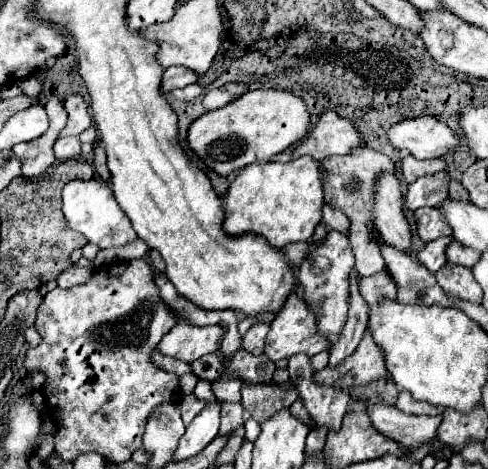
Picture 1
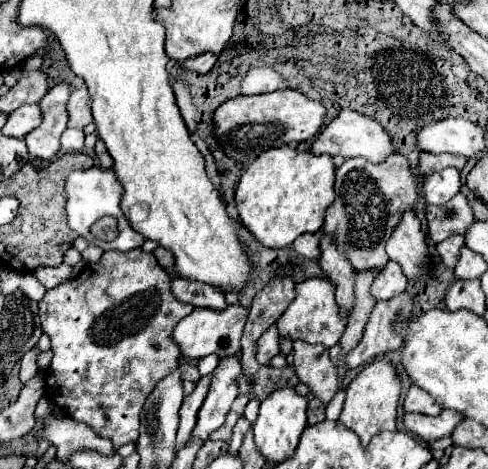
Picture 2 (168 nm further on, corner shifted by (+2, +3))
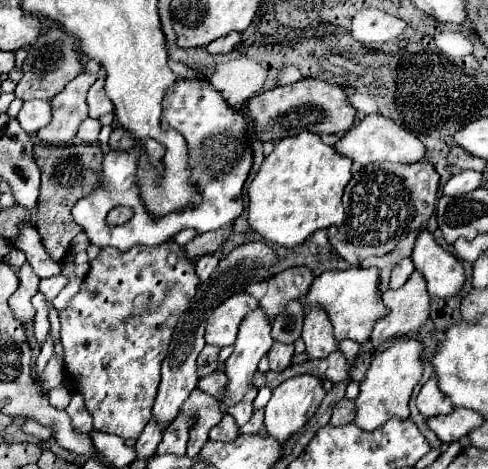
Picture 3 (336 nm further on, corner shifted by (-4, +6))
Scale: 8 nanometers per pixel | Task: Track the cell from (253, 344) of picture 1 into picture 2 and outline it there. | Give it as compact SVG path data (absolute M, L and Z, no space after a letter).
M271 325L263 335L261 335L261 339L257 339L257 361L261 363L261 365L267 365L269 363L269 359L273 357L273 355L277 355L279 353L279 333L277 333L277 327L275 325Z

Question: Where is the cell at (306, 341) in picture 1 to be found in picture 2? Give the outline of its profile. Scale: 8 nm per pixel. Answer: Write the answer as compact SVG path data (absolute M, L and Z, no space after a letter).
M321 277L307 279L303 283L295 285L295 299L287 307L287 311L279 317L277 329L279 337L289 337L291 341L305 341L305 343L321 343L323 347L333 347L343 331L345 331L347 319L339 317L339 307L335 303L335 293L333 293L333 283Z

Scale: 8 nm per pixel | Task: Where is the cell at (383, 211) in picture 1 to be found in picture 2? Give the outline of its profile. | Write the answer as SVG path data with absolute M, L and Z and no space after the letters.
M411 209L405 211L401 223L393 229L393 235L387 243L387 255L391 261L401 265L405 277L425 277L425 271L421 271L427 263L425 233L421 231L421 223Z

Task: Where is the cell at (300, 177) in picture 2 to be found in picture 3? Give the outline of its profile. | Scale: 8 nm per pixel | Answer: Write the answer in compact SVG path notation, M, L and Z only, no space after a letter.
M303 132L283 138L265 158L259 174L249 186L249 224L267 242L293 248L315 230L343 224L343 190L351 180L353 160L323 144L319 134Z

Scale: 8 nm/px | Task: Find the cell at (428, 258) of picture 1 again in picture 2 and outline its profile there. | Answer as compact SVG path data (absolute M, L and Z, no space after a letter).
M453 235L453 237L449 237L449 239L445 239L445 241L441 241L441 243L435 245L437 253L441 257L441 263L445 267L449 267L449 269L455 267L457 257L459 257L459 249L463 247L463 243L465 243L463 235Z

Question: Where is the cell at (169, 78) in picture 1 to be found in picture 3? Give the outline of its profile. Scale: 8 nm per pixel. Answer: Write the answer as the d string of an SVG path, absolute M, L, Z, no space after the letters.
M231 32L231 34L227 34L227 36L223 36L223 38L219 38L219 40L213 40L209 46L207 46L207 50L211 52L211 54L227 54L227 52L231 52L233 48L235 48L235 44L241 40L241 32Z

